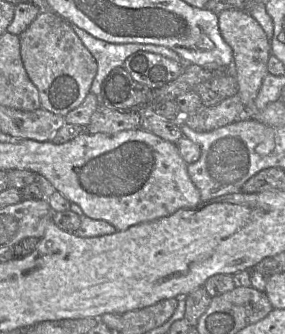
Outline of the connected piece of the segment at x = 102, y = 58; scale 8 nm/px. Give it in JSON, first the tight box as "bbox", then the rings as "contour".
{"bbox":[71,24,190,103],"contour":[[[71,24],[71,27],[97,62],[98,69],[90,92],[99,97],[99,103],[102,83],[106,77],[113,69],[123,66],[125,60],[135,52],[147,51],[159,54],[176,61],[184,68],[190,64],[175,51],[164,46],[139,43],[113,44],[93,37],[75,24]]]}

